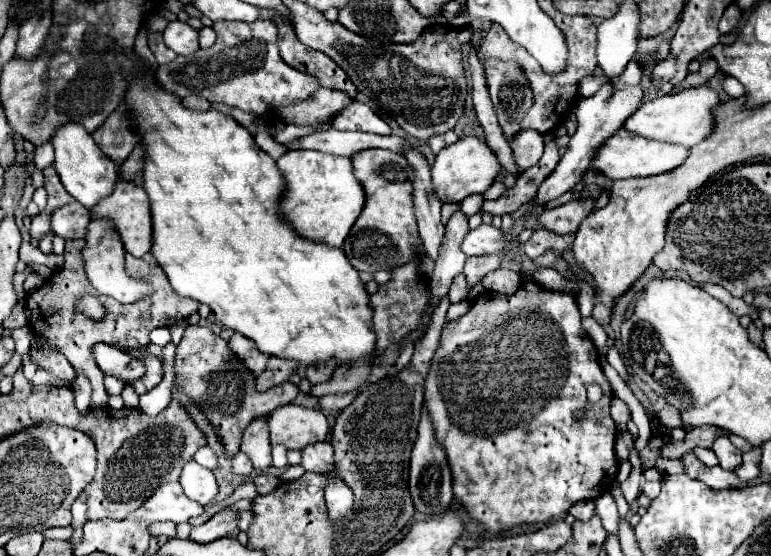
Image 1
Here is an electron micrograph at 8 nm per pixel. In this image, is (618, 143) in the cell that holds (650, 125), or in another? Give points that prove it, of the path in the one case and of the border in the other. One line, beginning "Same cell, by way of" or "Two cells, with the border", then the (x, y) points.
Two cells, with the border (624, 127), (629, 132), (644, 136), (646, 139), (660, 140), (669, 144), (680, 144), (690, 149)

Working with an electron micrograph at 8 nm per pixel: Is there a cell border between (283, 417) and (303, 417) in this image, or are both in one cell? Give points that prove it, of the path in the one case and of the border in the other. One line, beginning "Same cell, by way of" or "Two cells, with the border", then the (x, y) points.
Same cell, by way of (293, 414)

